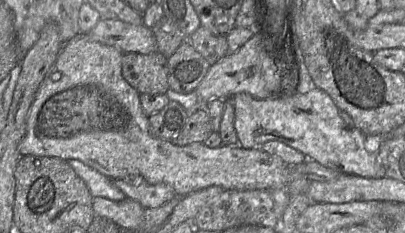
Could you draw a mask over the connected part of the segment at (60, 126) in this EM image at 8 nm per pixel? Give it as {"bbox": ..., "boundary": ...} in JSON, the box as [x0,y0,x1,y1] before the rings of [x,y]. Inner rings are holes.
{"bbox":[18,32,290,197],"boundary":[[[79,32],[64,44],[34,96],[26,131],[18,145],[20,155],[55,157],[66,161],[77,159],[111,180],[119,179],[133,185],[165,184],[178,197],[210,186],[245,191],[276,189],[287,185],[290,167],[280,157],[260,148],[246,149],[239,144],[209,148],[198,142],[177,146],[152,136],[148,115],[140,104],[140,94],[122,76],[122,55],[119,49],[93,40],[88,33]]]}

